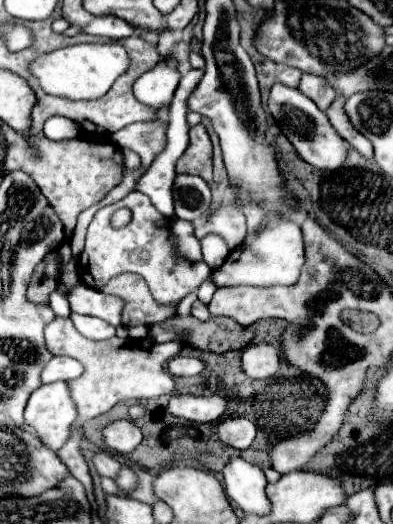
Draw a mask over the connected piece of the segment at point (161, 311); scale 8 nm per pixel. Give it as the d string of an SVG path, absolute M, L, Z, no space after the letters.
M136 274L114 276L104 288L100 288L100 292L114 294L124 300L122 324L126 328L140 326L140 324L150 326L154 322L162 322L176 314L176 306L158 304L148 292L148 286L144 284L144 280Z

